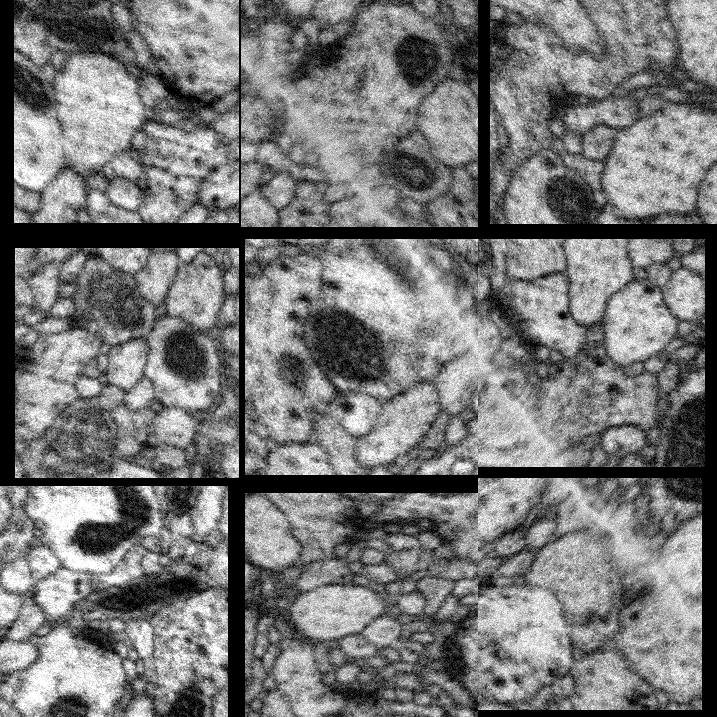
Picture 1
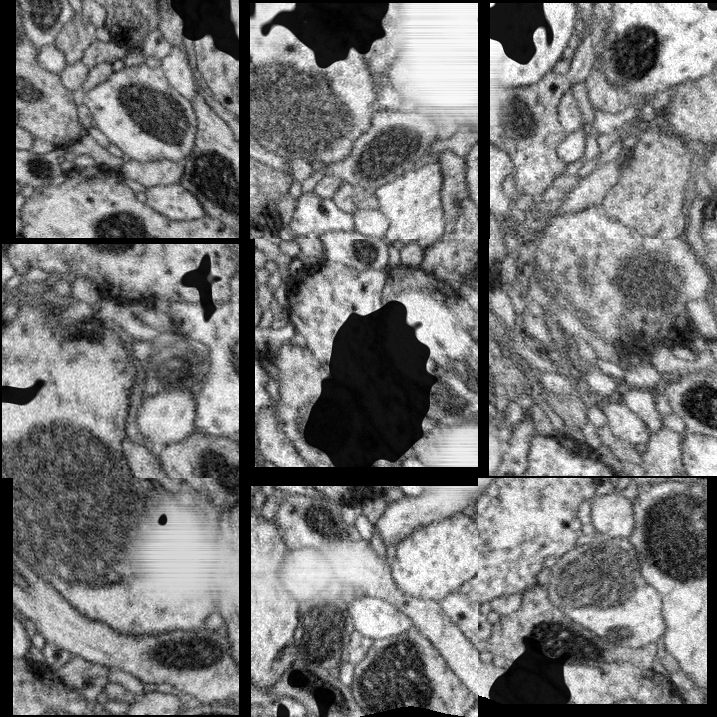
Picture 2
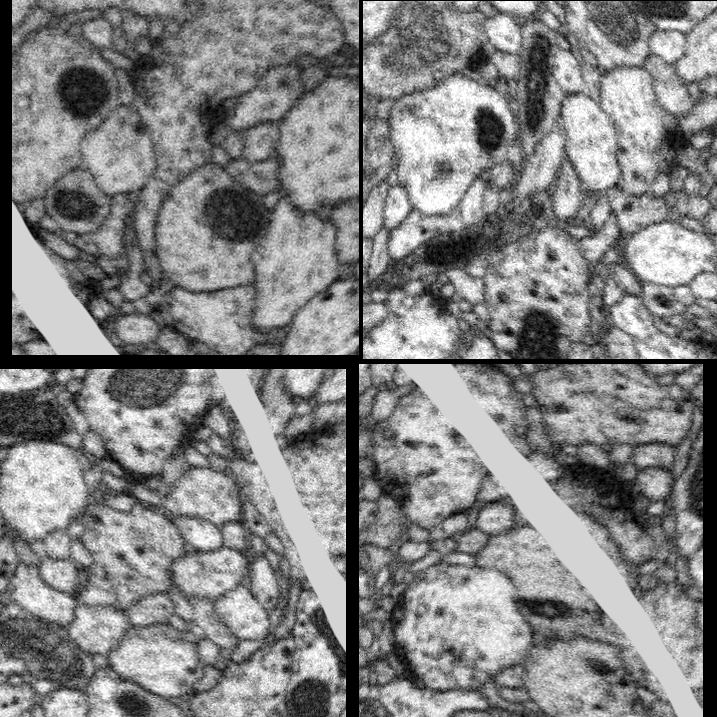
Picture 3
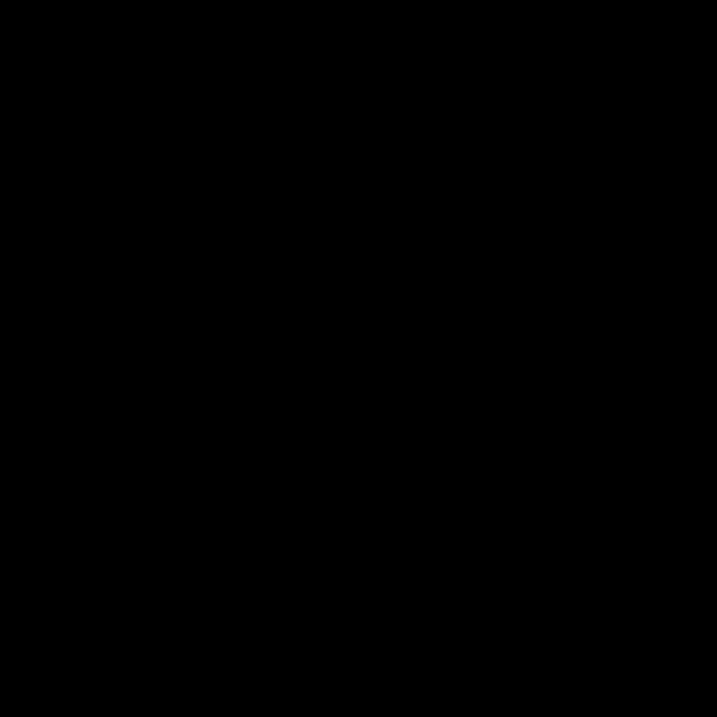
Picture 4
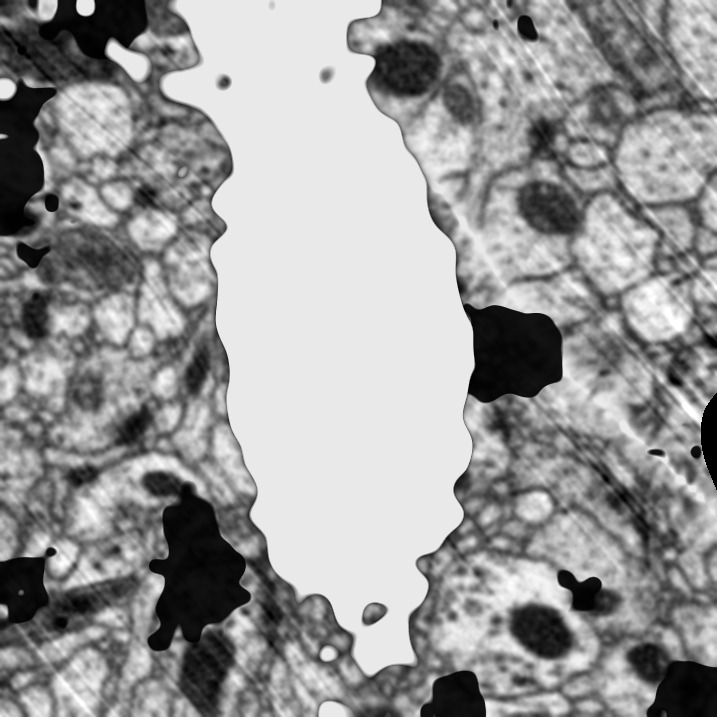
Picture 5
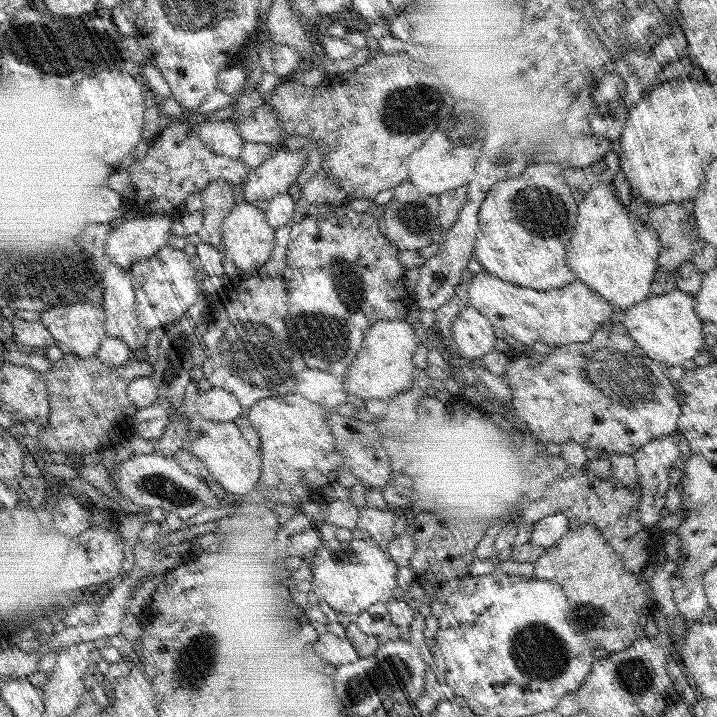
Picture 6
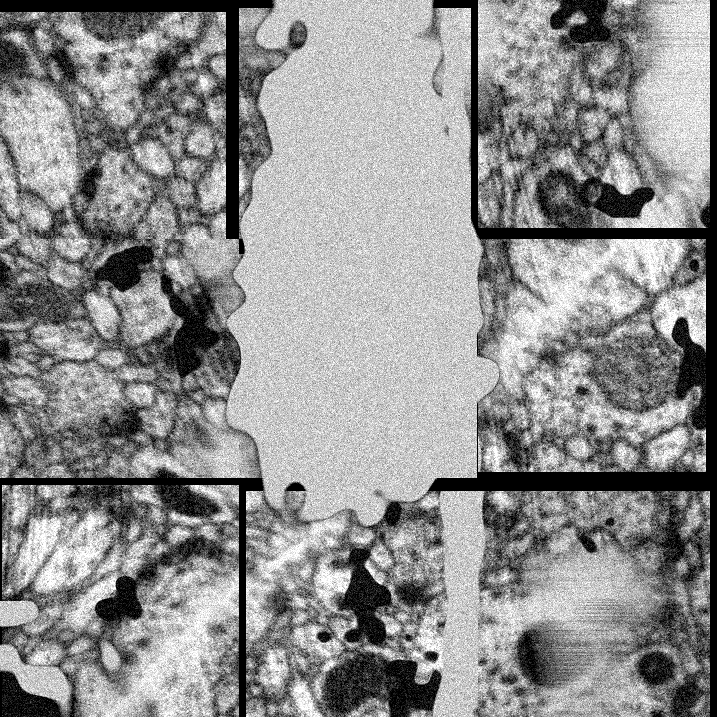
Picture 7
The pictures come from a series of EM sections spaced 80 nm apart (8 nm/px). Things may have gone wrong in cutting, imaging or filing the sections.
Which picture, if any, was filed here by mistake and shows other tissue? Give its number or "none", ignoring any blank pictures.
2

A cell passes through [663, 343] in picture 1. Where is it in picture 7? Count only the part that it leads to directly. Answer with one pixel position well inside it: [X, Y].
[695, 320]

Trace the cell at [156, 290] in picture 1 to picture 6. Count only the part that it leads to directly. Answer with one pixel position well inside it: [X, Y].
[139, 239]

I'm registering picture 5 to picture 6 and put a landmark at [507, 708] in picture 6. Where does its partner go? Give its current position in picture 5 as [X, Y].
[507, 685]

